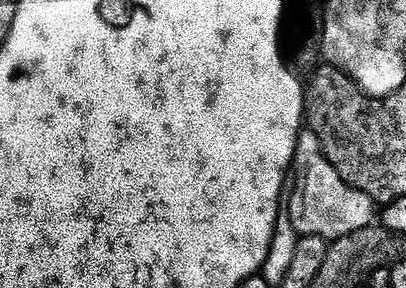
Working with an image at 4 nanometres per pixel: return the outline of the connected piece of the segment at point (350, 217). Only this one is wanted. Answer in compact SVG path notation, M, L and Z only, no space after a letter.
M304 129L299 132L299 144L295 150L294 170L305 177L302 193L295 191L291 195L289 214L295 226L296 236L319 235L328 241L343 239L346 235L355 235L363 231L377 219L377 204L365 193L353 189L333 169L333 165L323 155L323 146L314 130Z

